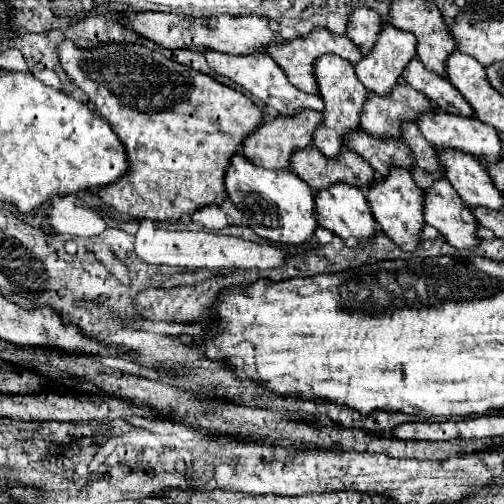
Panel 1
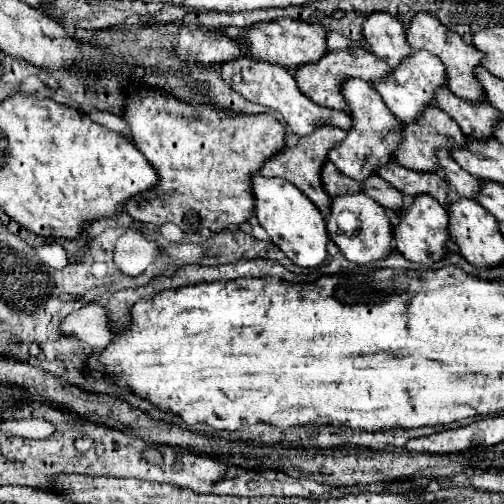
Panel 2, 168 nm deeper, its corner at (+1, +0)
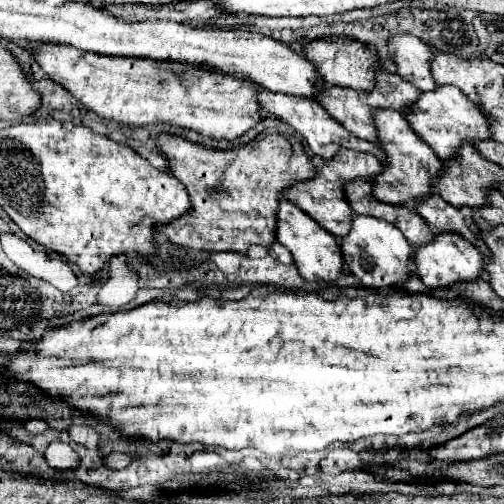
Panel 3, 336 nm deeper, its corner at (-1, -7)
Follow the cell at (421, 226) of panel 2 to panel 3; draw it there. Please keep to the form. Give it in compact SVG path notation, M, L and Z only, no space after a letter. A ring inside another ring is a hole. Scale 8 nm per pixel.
M446 233L446 235L436 235L432 243L420 247L414 255L414 265L416 265L416 275L424 281L428 289L440 289L440 287L452 287L454 283L468 283L480 279L486 261L470 241L462 239L460 235Z

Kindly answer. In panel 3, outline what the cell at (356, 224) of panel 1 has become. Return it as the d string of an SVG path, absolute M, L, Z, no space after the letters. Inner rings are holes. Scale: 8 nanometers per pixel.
M354 215L352 231L342 239L342 253L348 269L358 277L368 289L388 289L402 287L412 277L412 247L406 243L404 235L392 225L382 223L382 219L366 219L364 215Z

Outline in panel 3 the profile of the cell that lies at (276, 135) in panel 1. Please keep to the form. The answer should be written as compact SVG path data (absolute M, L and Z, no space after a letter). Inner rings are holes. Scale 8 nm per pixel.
M342 151L338 159L330 159L330 163L324 163L322 169L318 169L316 177L298 183L284 191L284 199L294 203L298 209L302 209L306 215L310 215L316 223L320 223L326 231L330 231L336 237L346 237L350 233L352 223L352 209L344 195L344 183L354 179L372 179L382 173L382 167L378 167L378 159L374 155L362 155L358 151Z

